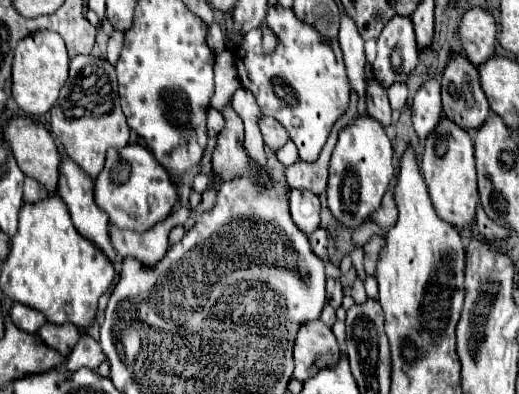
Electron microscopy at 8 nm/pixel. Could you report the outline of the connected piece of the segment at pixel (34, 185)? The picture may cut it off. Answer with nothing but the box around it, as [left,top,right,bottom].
[23,177,49,203]

